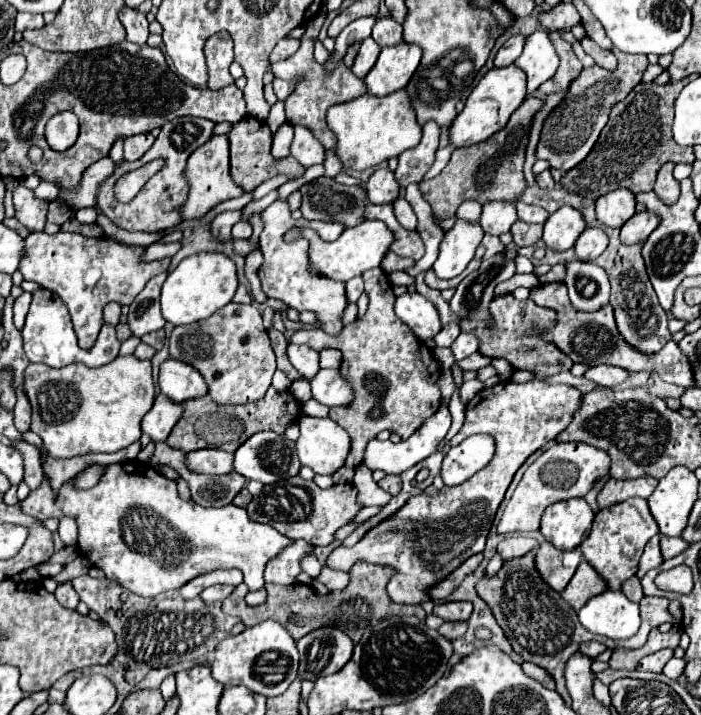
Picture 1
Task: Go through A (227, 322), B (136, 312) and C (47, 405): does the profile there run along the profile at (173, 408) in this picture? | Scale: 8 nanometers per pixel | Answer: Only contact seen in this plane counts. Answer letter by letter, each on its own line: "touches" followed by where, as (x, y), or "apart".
A: apart
B: apart
C: touches (145, 414)

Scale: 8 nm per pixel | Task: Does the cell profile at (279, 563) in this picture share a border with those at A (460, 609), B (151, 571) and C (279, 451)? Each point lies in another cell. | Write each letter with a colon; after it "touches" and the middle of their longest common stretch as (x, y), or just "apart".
A: apart
B: touches (271, 558)
C: apart

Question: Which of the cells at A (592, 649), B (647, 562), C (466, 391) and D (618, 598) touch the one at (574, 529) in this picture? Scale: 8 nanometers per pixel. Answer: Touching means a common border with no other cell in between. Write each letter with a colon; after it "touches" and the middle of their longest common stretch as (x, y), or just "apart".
A: apart
B: apart
C: apart
D: apart

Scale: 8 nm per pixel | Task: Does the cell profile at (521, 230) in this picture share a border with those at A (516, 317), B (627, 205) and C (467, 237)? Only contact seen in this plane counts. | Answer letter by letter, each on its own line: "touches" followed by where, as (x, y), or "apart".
A: apart
B: apart
C: apart

